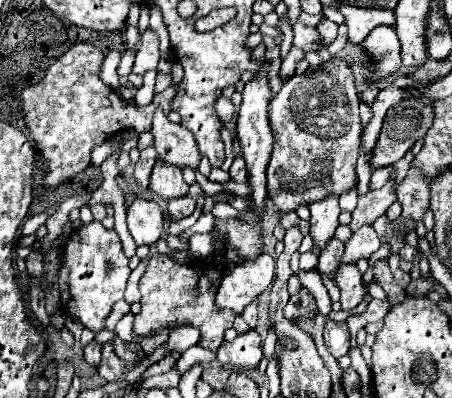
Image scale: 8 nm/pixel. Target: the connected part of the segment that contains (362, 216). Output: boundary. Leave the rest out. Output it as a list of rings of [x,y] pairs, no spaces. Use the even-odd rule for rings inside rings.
[[[392,174],[392,180],[390,180],[384,188],[372,190],[370,194],[358,198],[358,206],[356,206],[356,210],[352,212],[352,222],[350,222],[352,232],[356,232],[356,228],[360,228],[360,226],[364,226],[364,224],[374,224],[376,218],[382,216],[392,202],[396,202],[394,174]]]

